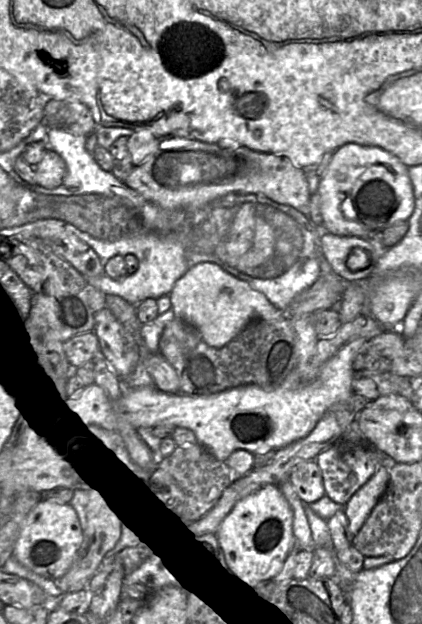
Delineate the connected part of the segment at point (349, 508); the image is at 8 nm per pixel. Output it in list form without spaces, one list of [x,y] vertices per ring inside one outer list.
[[[379,466],[371,478],[344,505],[343,512],[348,520],[349,531],[356,535],[374,506],[386,491],[389,471]]]

